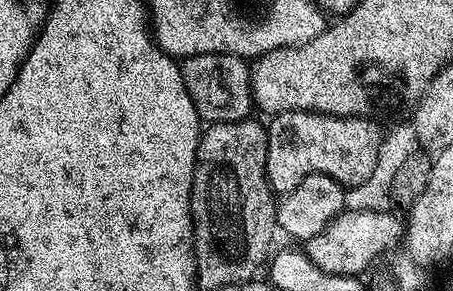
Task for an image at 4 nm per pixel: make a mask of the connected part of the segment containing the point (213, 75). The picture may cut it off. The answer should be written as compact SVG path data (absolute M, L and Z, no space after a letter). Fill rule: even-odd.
M191 55L181 60L180 66L199 119L210 123L235 123L251 114L252 67L247 60L241 59L239 55Z

